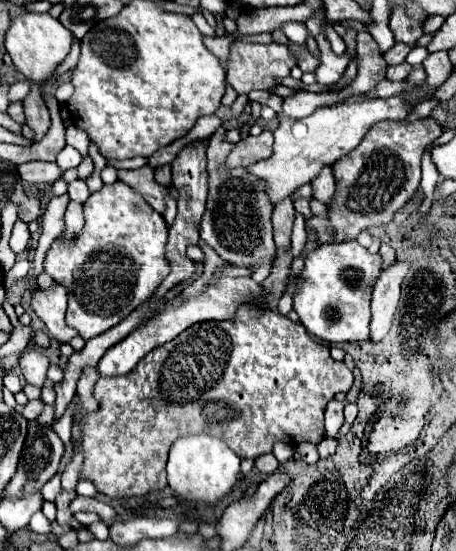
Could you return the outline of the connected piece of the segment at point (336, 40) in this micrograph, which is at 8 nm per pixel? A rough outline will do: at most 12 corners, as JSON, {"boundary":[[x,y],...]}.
{"boundary":[[330,24],[323,26],[331,48],[342,55],[346,44]]}

